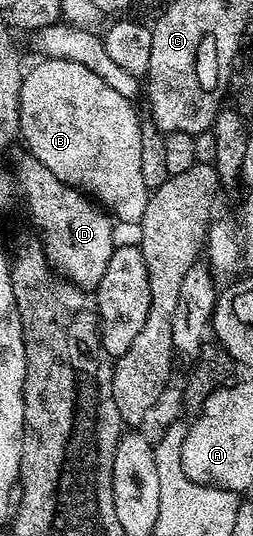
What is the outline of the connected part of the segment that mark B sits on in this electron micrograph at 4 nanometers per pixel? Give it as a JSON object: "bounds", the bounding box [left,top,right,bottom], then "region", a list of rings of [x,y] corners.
{"bounds":[19,58,149,226],"region":[[[46,58],[40,59],[39,62],[40,64],[36,68],[28,67],[26,69],[23,77],[23,85],[21,86],[19,135],[22,143],[27,143],[26,151],[30,155],[35,156],[37,162],[41,162],[41,166],[48,168],[52,174],[57,174],[57,178],[61,178],[61,182],[78,188],[80,192],[102,205],[116,221],[124,220],[125,223],[131,224],[131,226],[138,225],[139,220],[145,214],[149,189],[145,186],[145,178],[141,178],[141,116],[135,113],[133,106],[135,104],[130,99],[122,97],[121,94],[117,94],[108,83],[103,82],[97,74],[93,74],[92,70],[81,65],[80,62]]]}

